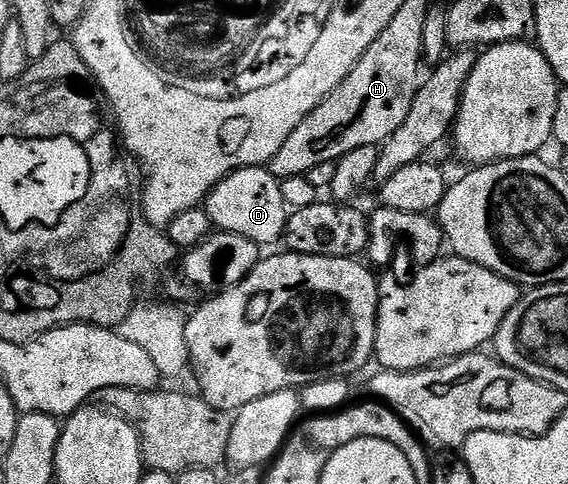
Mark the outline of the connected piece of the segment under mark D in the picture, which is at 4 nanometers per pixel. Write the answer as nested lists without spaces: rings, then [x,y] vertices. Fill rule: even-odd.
[[[269,168],[234,170],[215,187],[204,202],[211,226],[223,233],[244,235],[244,239],[252,239],[259,247],[267,247],[273,241],[281,242],[288,216],[284,195],[280,195],[281,186],[281,180],[272,176]]]

